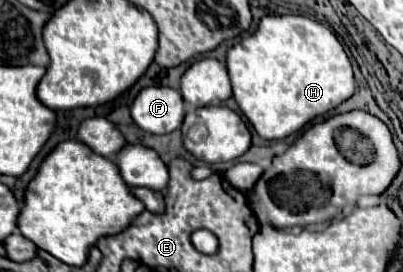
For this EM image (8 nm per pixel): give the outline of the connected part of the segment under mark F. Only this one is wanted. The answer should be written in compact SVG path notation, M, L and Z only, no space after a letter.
M168 86L144 88L130 106L134 122L150 134L170 134L182 126L186 110L180 90Z

